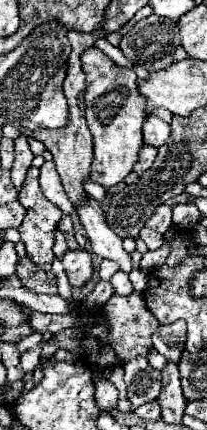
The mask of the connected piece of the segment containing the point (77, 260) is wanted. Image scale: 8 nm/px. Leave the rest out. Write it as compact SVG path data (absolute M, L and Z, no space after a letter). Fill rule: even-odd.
M83 248L67 250L63 254L61 262L63 262L67 278L73 286L83 286L91 278L93 266L91 266L91 254L87 250L83 250Z

